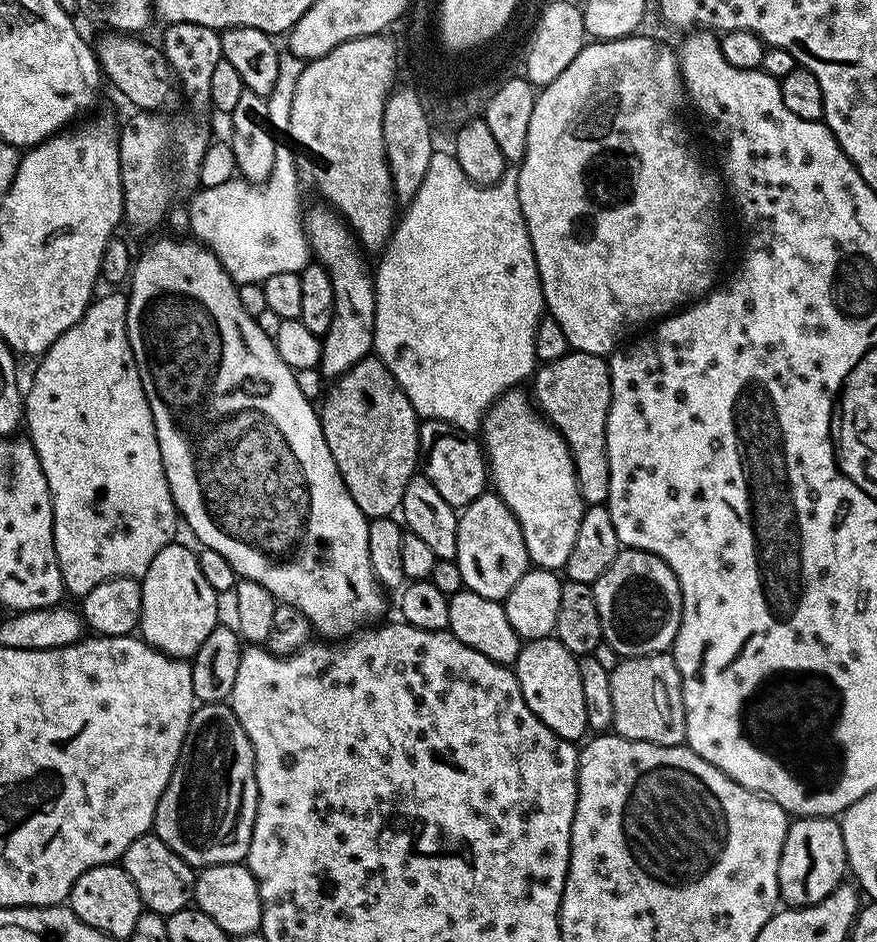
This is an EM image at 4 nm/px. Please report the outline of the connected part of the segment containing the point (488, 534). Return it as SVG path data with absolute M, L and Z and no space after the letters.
M486 490L459 513L455 562L458 570L462 570L462 582L467 591L501 602L530 571L526 542L522 538L518 518L514 518L510 506L506 506L495 491Z

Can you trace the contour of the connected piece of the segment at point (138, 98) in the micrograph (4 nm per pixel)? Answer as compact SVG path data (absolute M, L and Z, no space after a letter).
M108 32L104 35L104 38L96 42L94 51L105 79L109 79L139 111L175 109L172 107L182 100L182 92L163 51L157 45L154 47L130 34Z

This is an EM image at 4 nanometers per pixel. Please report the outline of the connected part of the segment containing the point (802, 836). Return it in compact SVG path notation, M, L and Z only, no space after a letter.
M830 816L793 819L788 825L786 842L782 846L782 858L778 862L781 901L793 908L805 908L822 902L822 898L826 898L835 888L840 887L847 868L846 846L839 819Z

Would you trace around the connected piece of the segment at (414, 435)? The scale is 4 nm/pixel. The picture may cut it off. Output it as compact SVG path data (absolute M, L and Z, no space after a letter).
M375 354L365 356L353 368L346 370L346 374L335 377L333 384L336 385L327 389L318 408L326 446L330 446L330 454L334 454L340 477L358 510L369 518L391 517L392 511L395 513L399 509L406 486L418 472L420 424L414 406L410 398L406 398L402 386L398 386L394 374L390 374L388 367Z

